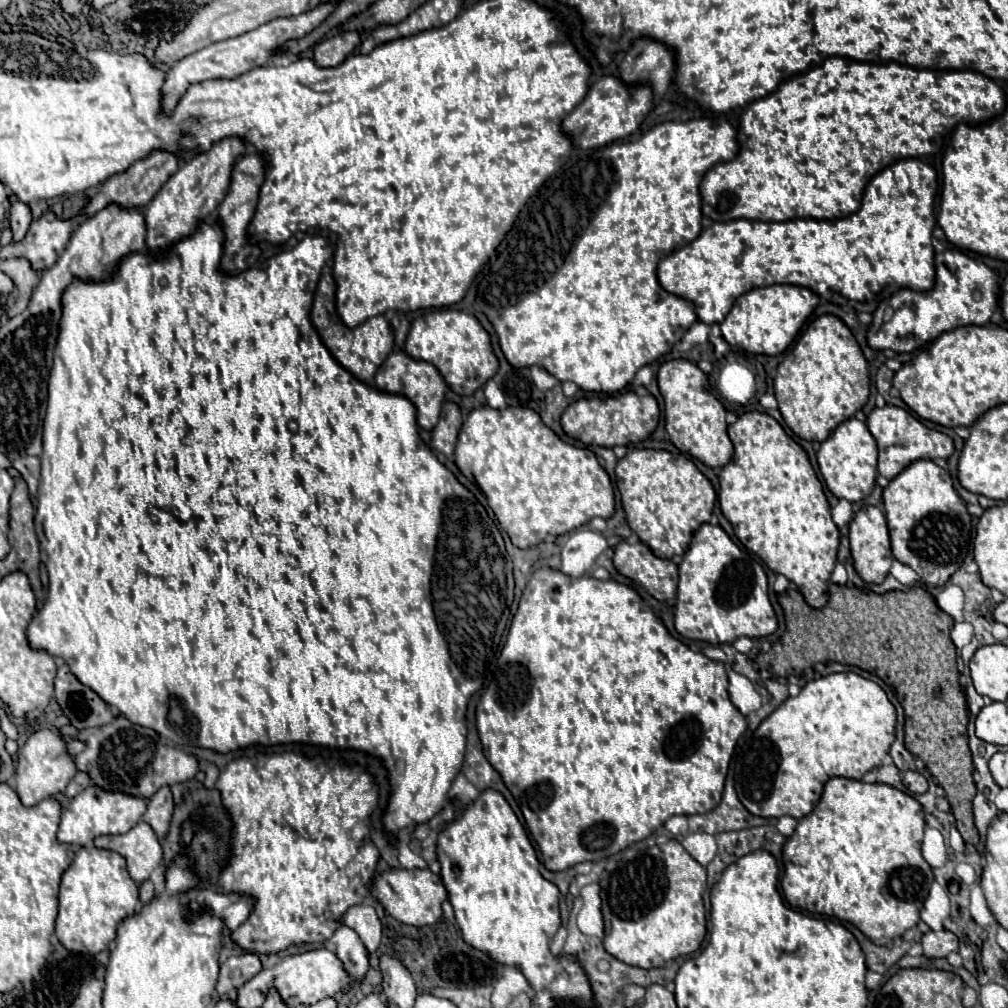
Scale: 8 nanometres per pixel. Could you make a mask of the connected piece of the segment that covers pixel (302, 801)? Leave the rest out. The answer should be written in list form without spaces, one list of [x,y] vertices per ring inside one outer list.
[[[280,753],[280,755],[262,755],[262,763],[256,761],[256,759],[248,759],[248,757],[234,759],[220,773],[220,777],[216,781],[216,789],[220,791],[222,805],[228,811],[230,821],[232,821],[230,855],[228,855],[228,859],[226,859],[226,863],[220,871],[220,877],[218,877],[218,883],[220,883],[218,893],[226,893],[226,895],[228,893],[242,893],[242,895],[248,895],[248,897],[254,899],[254,907],[252,907],[250,917],[236,931],[232,931],[232,935],[230,935],[232,941],[238,947],[242,947],[250,953],[256,953],[256,955],[276,955],[276,953],[288,949],[290,945],[328,941],[334,935],[334,931],[342,925],[342,915],[348,911],[348,907],[360,905],[370,895],[370,881],[372,881],[376,863],[380,859],[380,853],[374,847],[374,843],[370,839],[370,829],[366,825],[366,821],[372,815],[372,811],[376,807],[376,801],[378,801],[378,791],[376,791],[376,785],[372,781],[372,777],[360,767],[346,767],[346,765],[340,765],[334,759],[326,761],[326,759],[320,759],[320,757],[318,759],[308,759],[308,757],[302,757],[302,755],[296,755],[296,753]]]

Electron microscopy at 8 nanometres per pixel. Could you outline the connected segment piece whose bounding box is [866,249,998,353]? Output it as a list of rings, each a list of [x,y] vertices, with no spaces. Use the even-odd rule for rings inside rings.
[[[958,249],[938,253],[934,259],[936,283],[928,291],[900,289],[892,297],[878,303],[872,313],[872,325],[868,329],[868,345],[872,349],[892,349],[896,353],[908,353],[916,349],[916,343],[924,345],[936,339],[944,331],[952,331],[964,325],[984,325],[998,309],[998,279],[992,269],[982,261],[974,261]],[[892,309],[892,313],[888,313]],[[914,335],[920,341],[900,341]]]

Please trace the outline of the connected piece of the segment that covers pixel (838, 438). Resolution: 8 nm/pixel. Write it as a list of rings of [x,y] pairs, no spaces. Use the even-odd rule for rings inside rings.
[[[852,417],[852,419],[846,419],[842,425],[838,425],[838,429],[820,445],[816,457],[818,457],[824,483],[834,497],[854,503],[854,501],[866,499],[872,493],[874,479],[876,479],[878,449],[864,421],[858,421],[856,417]]]

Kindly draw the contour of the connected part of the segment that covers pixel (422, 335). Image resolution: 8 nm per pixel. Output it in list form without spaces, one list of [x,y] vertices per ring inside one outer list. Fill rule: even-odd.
[[[436,309],[418,317],[406,337],[404,353],[416,361],[432,363],[458,395],[472,395],[498,371],[498,361],[492,353],[488,333],[476,317],[456,309]]]

